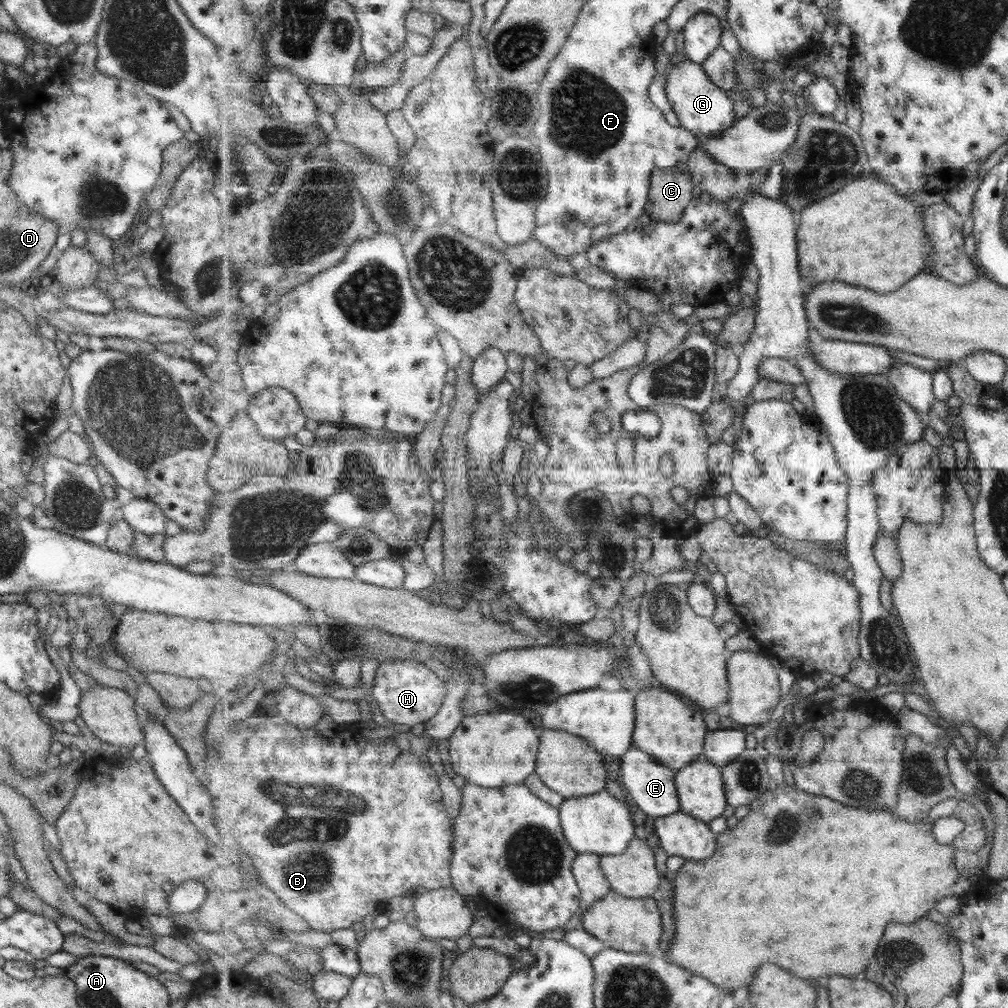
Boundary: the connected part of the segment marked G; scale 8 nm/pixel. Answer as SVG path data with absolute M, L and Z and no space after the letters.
M688 57L680 62L669 65L666 75L666 91L683 127L698 137L724 134L736 122L734 102L728 91L723 89L710 78L702 64L689 60Z

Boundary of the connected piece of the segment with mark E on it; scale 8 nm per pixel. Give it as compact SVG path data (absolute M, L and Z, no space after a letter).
M632 747L623 756L623 782L632 798L635 798L637 807L649 816L670 817L682 811L676 786L676 773L677 771L671 767L663 766L654 755L636 747Z

